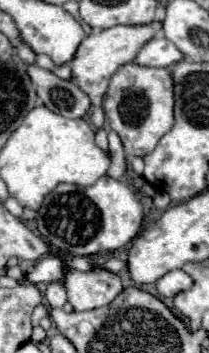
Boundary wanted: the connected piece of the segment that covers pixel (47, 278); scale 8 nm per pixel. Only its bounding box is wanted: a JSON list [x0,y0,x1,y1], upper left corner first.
[26,255,62,283]

